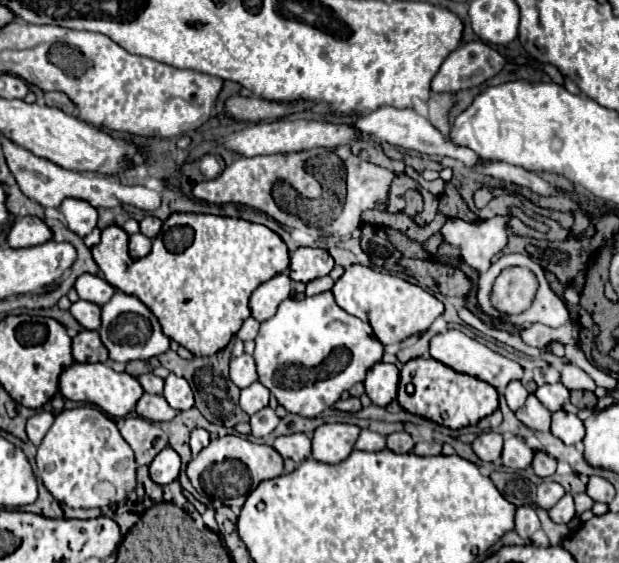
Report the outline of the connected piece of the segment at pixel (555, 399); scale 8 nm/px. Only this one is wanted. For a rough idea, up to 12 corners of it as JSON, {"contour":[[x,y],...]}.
{"contour":[[562,384],[538,386],[534,396],[556,412],[570,398]]}

